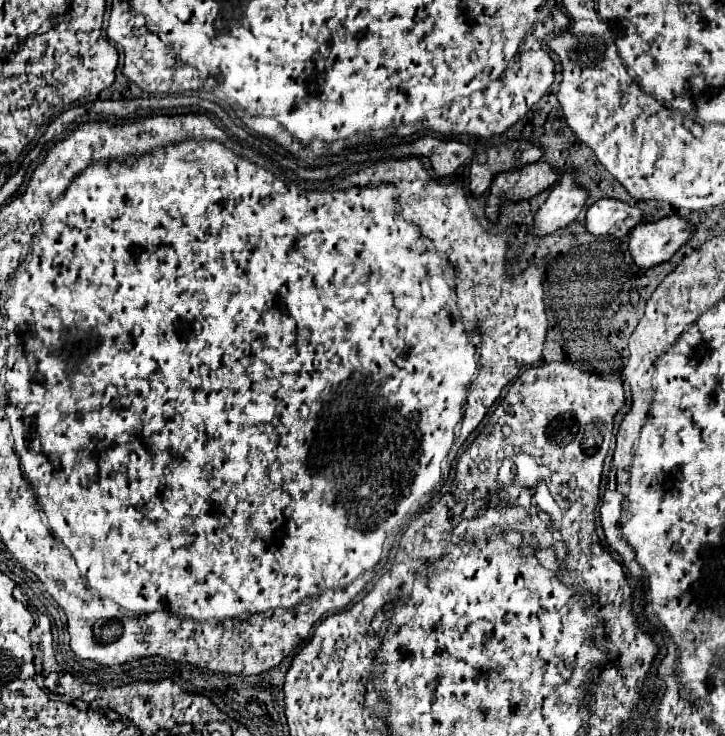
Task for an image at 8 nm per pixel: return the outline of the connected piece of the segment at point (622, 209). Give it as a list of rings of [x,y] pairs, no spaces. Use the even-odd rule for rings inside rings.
[[[602,198],[588,208],[586,228],[594,236],[622,238],[632,232],[636,224],[644,222],[644,214],[636,206],[628,206],[616,198]]]

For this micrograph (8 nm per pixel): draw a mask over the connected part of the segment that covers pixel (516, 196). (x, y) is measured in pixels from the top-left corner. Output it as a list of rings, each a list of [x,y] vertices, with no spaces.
[[[538,160],[522,168],[514,168],[510,172],[498,172],[498,176],[494,176],[490,186],[492,194],[486,204],[486,214],[494,220],[498,214],[502,196],[510,200],[526,200],[550,188],[558,178],[560,178],[558,168],[550,166],[544,160]]]

